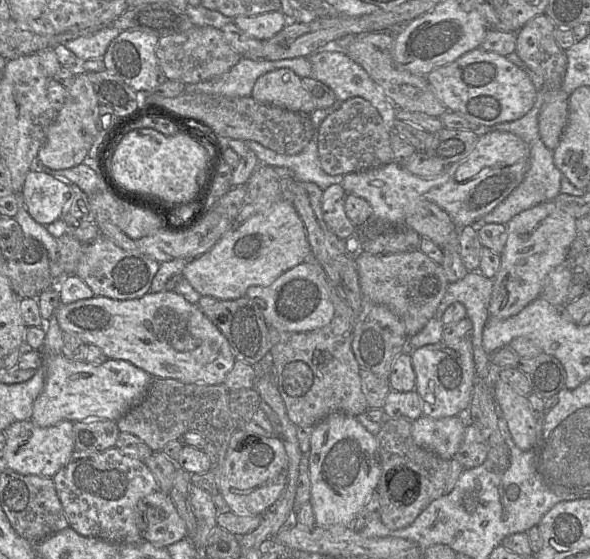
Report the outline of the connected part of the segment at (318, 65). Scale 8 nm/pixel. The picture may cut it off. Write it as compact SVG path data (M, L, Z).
M322 52L307 57L311 66L311 78L329 87L336 95L338 102L352 97L361 97L377 109L388 131L393 131L396 121L396 106L385 95L367 72L355 63L344 52Z

